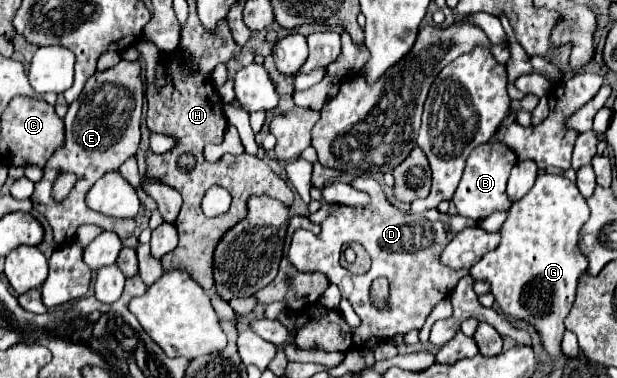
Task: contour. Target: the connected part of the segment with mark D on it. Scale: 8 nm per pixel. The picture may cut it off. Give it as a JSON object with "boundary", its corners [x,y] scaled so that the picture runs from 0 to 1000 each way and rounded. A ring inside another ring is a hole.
{"boundary":[[[574,471],[567,492],[583,508],[593,508],[600,519],[600,540],[596,545],[564,545],[564,540],[538,545],[535,571],[519,587],[519,603],[522,603],[519,624],[509,624],[499,608],[476,614],[467,677],[483,714],[493,714],[493,720],[522,714],[538,751],[551,757],[554,783],[567,794],[587,857],[567,878],[567,905],[564,905],[564,878],[558,878],[558,868],[541,868],[541,857],[535,857],[535,847],[522,836],[506,841],[499,857],[480,873],[476,910],[486,926],[558,931],[561,921],[564,926],[590,921],[590,910],[603,894],[632,899],[642,884],[681,873],[694,831],[700,825],[700,815],[713,794],[726,788],[726,778],[739,762],[742,741],[759,725],[759,714],[733,714],[726,704],[716,704],[710,683],[736,619],[742,619],[759,598],[771,598],[775,587],[752,571],[713,566],[710,556],[690,556],[684,566],[652,561],[635,540],[629,540],[616,487],[603,471]],[[567,640],[583,640],[600,672],[603,714],[596,725],[577,730],[554,704],[554,651]],[[613,730],[626,730],[632,746],[629,804],[619,820],[609,815],[600,788],[600,746]]]}

